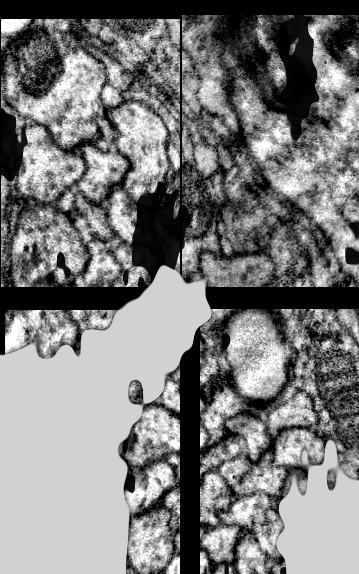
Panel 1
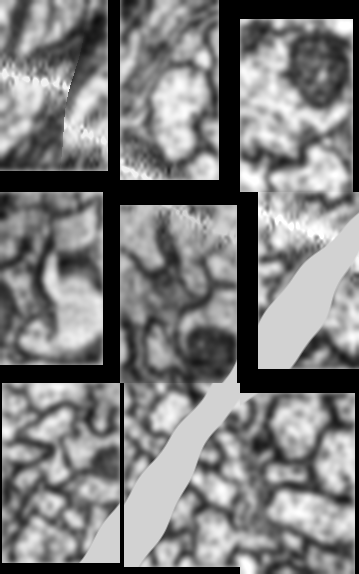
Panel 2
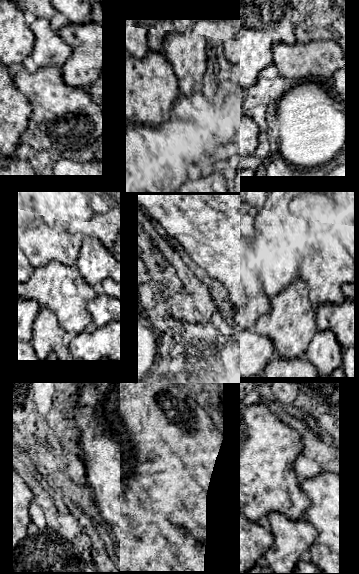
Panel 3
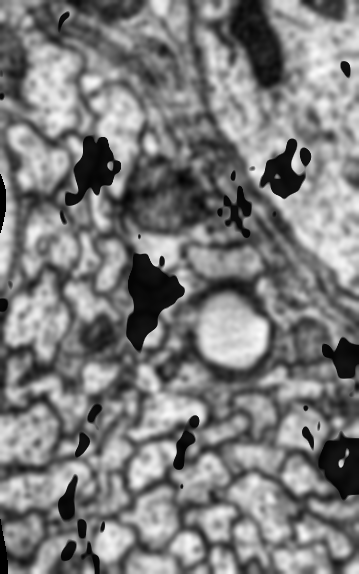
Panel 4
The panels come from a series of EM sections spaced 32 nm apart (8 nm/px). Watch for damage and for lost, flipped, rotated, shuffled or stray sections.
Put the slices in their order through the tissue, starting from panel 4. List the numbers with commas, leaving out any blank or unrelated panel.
4, 3, 1, 2

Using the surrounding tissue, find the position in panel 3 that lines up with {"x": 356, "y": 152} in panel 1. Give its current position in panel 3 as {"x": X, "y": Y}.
{"x": 176, "y": 526}

